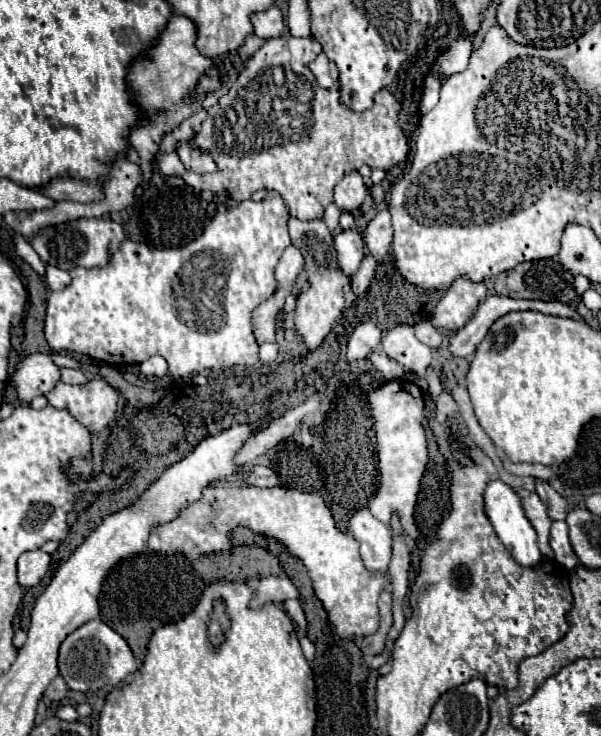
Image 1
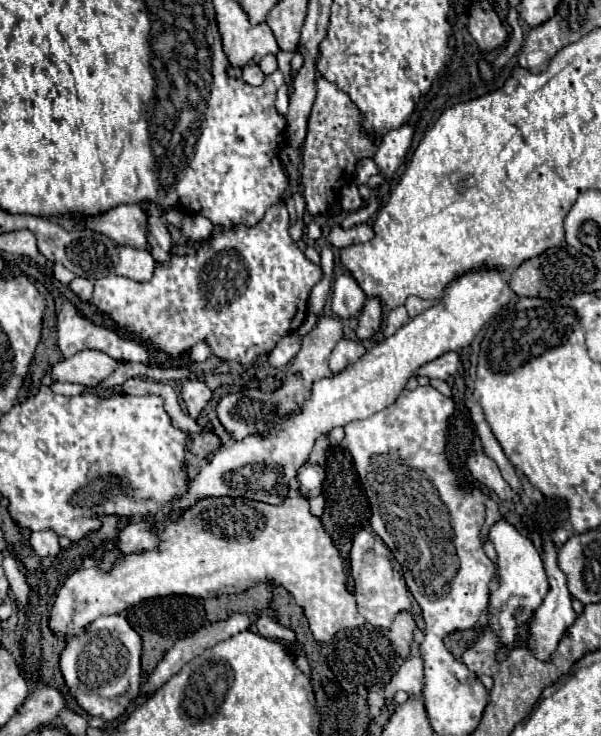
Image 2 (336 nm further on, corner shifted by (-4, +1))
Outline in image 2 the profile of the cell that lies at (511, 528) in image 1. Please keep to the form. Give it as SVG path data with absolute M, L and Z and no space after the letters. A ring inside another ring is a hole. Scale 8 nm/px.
M507 520L495 522L489 530L489 540L493 542L497 556L499 556L497 570L501 576L501 584L497 590L491 592L487 624L491 630L499 632L501 644L513 646L519 624L527 622L535 614L535 610L541 606L545 594L549 592L549 582L547 582L547 574L545 574L537 548L511 522L507 522Z

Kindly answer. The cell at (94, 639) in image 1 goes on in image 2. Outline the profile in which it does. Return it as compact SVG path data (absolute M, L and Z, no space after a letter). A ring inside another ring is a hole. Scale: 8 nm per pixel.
M101 616L67 640L61 652L61 672L79 706L101 720L115 720L137 698L141 686L141 638L119 616Z

